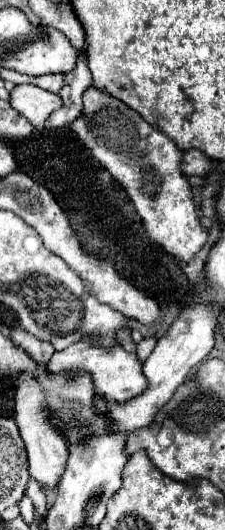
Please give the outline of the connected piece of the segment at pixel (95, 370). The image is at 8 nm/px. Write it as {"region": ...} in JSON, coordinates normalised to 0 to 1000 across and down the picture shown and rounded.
{"region":[[[373,640],[347,651],[311,651],[284,662],[249,662],[213,685],[222,704],[391,704],[418,723],[418,742],[471,757],[569,757],[622,745],[649,734],[649,711],[631,708],[631,685],[604,666],[569,666],[542,651],[516,655],[436,655],[409,643]]]}

